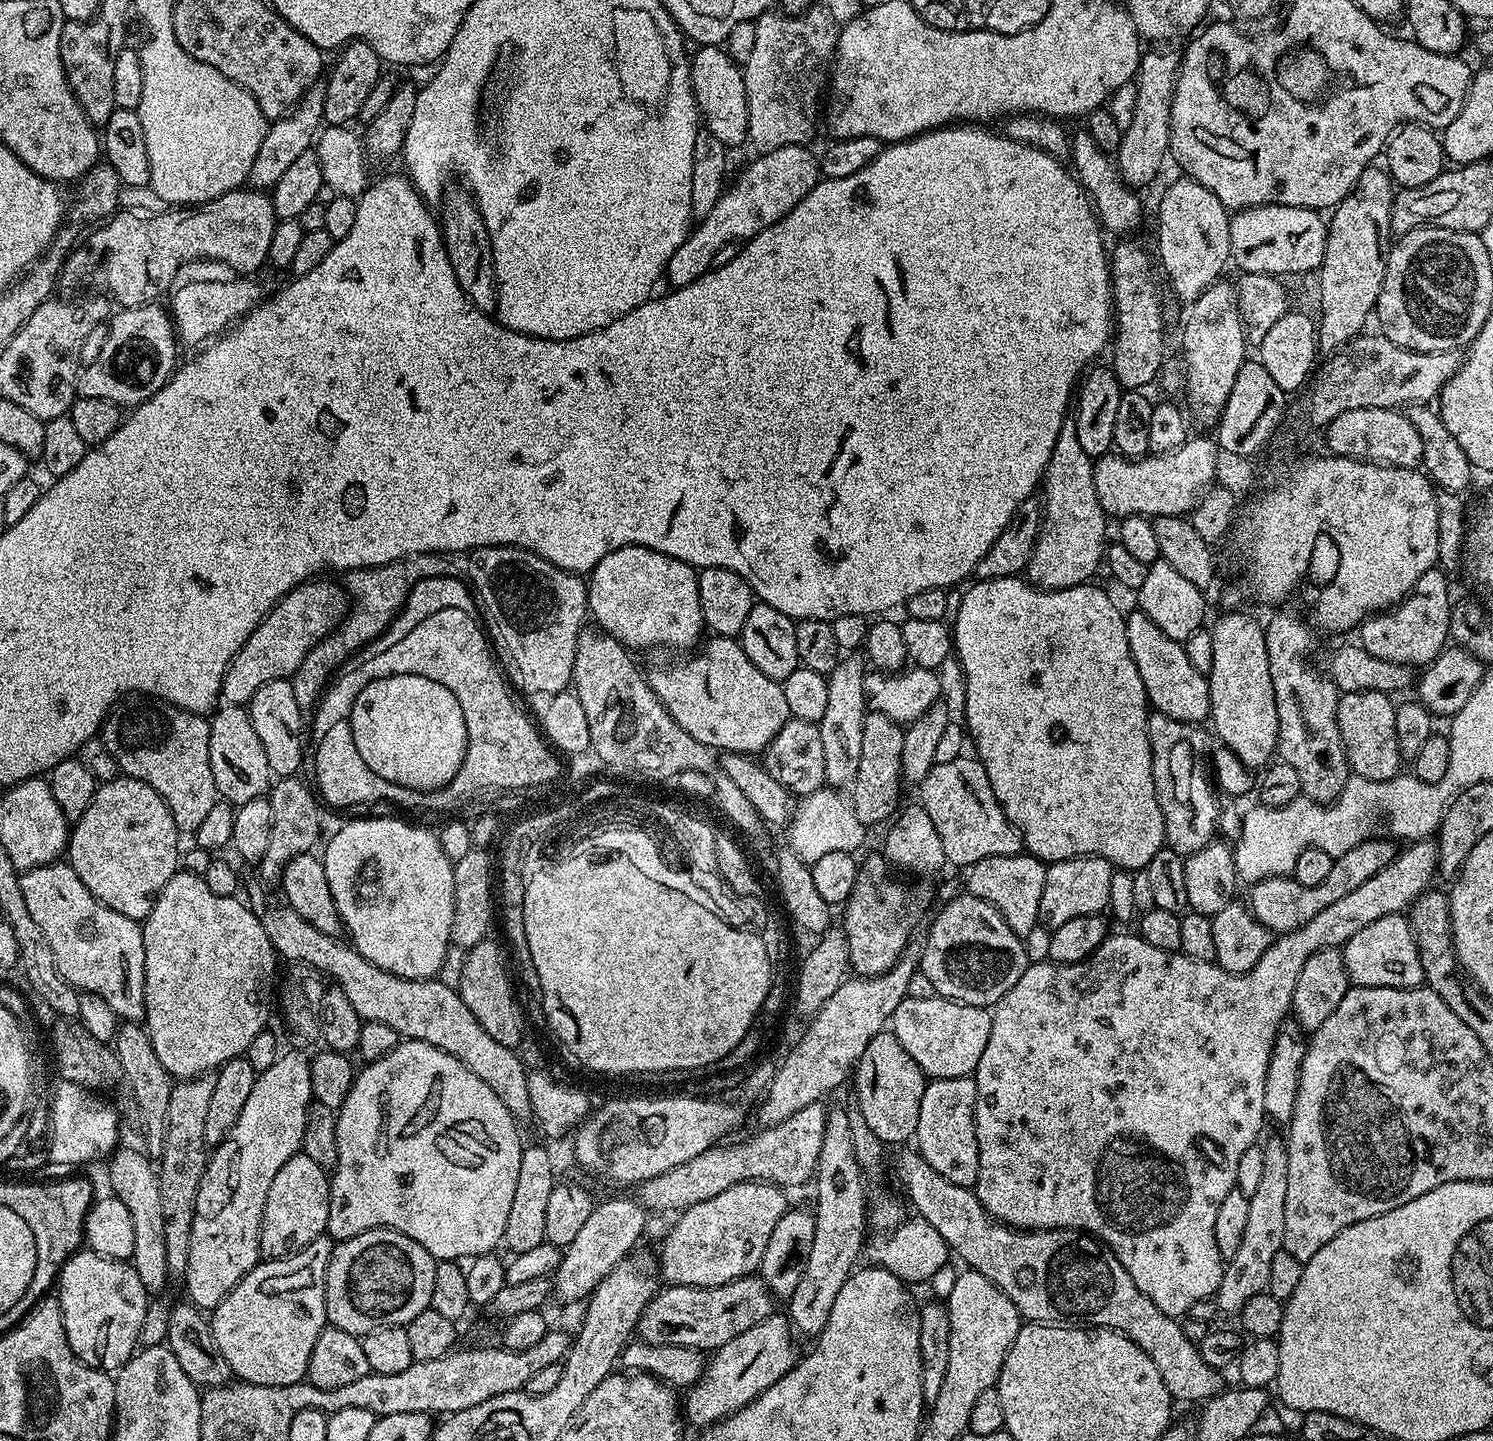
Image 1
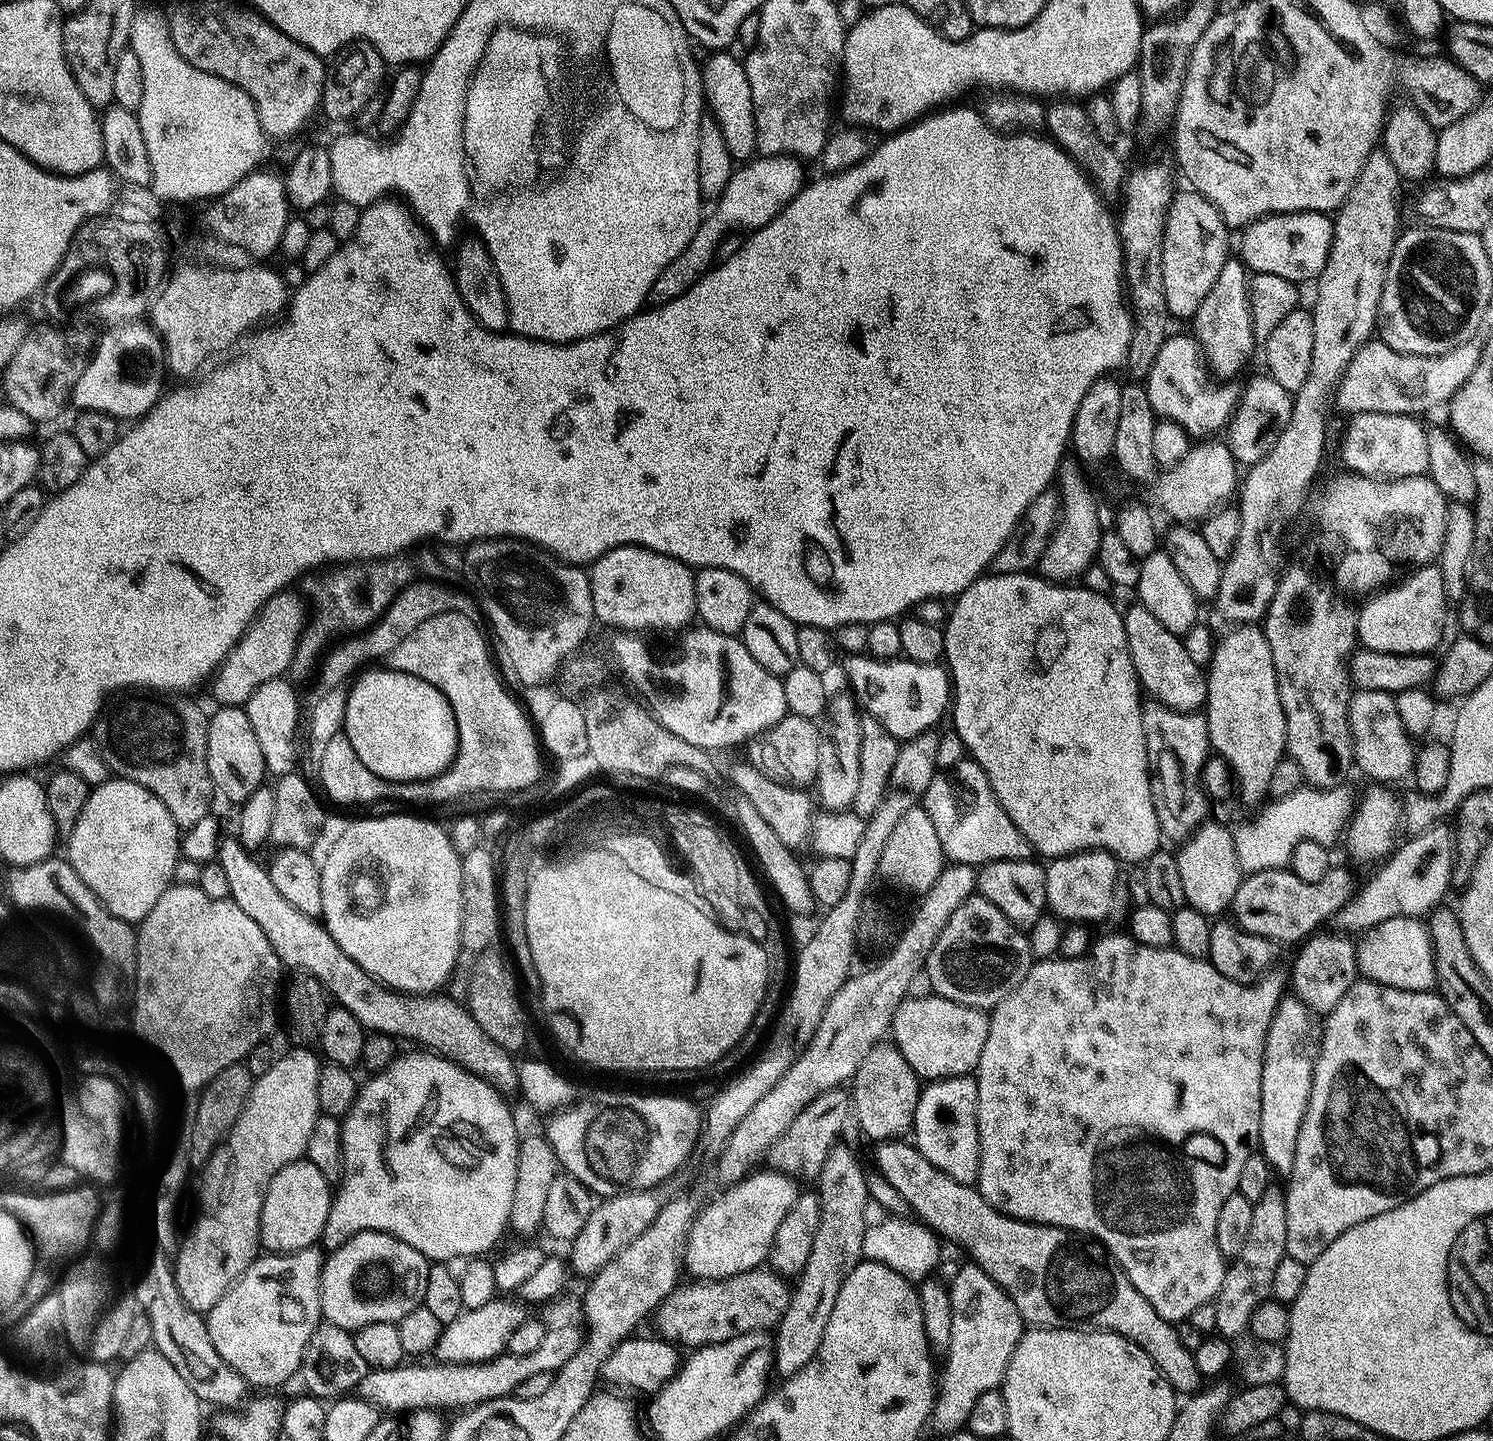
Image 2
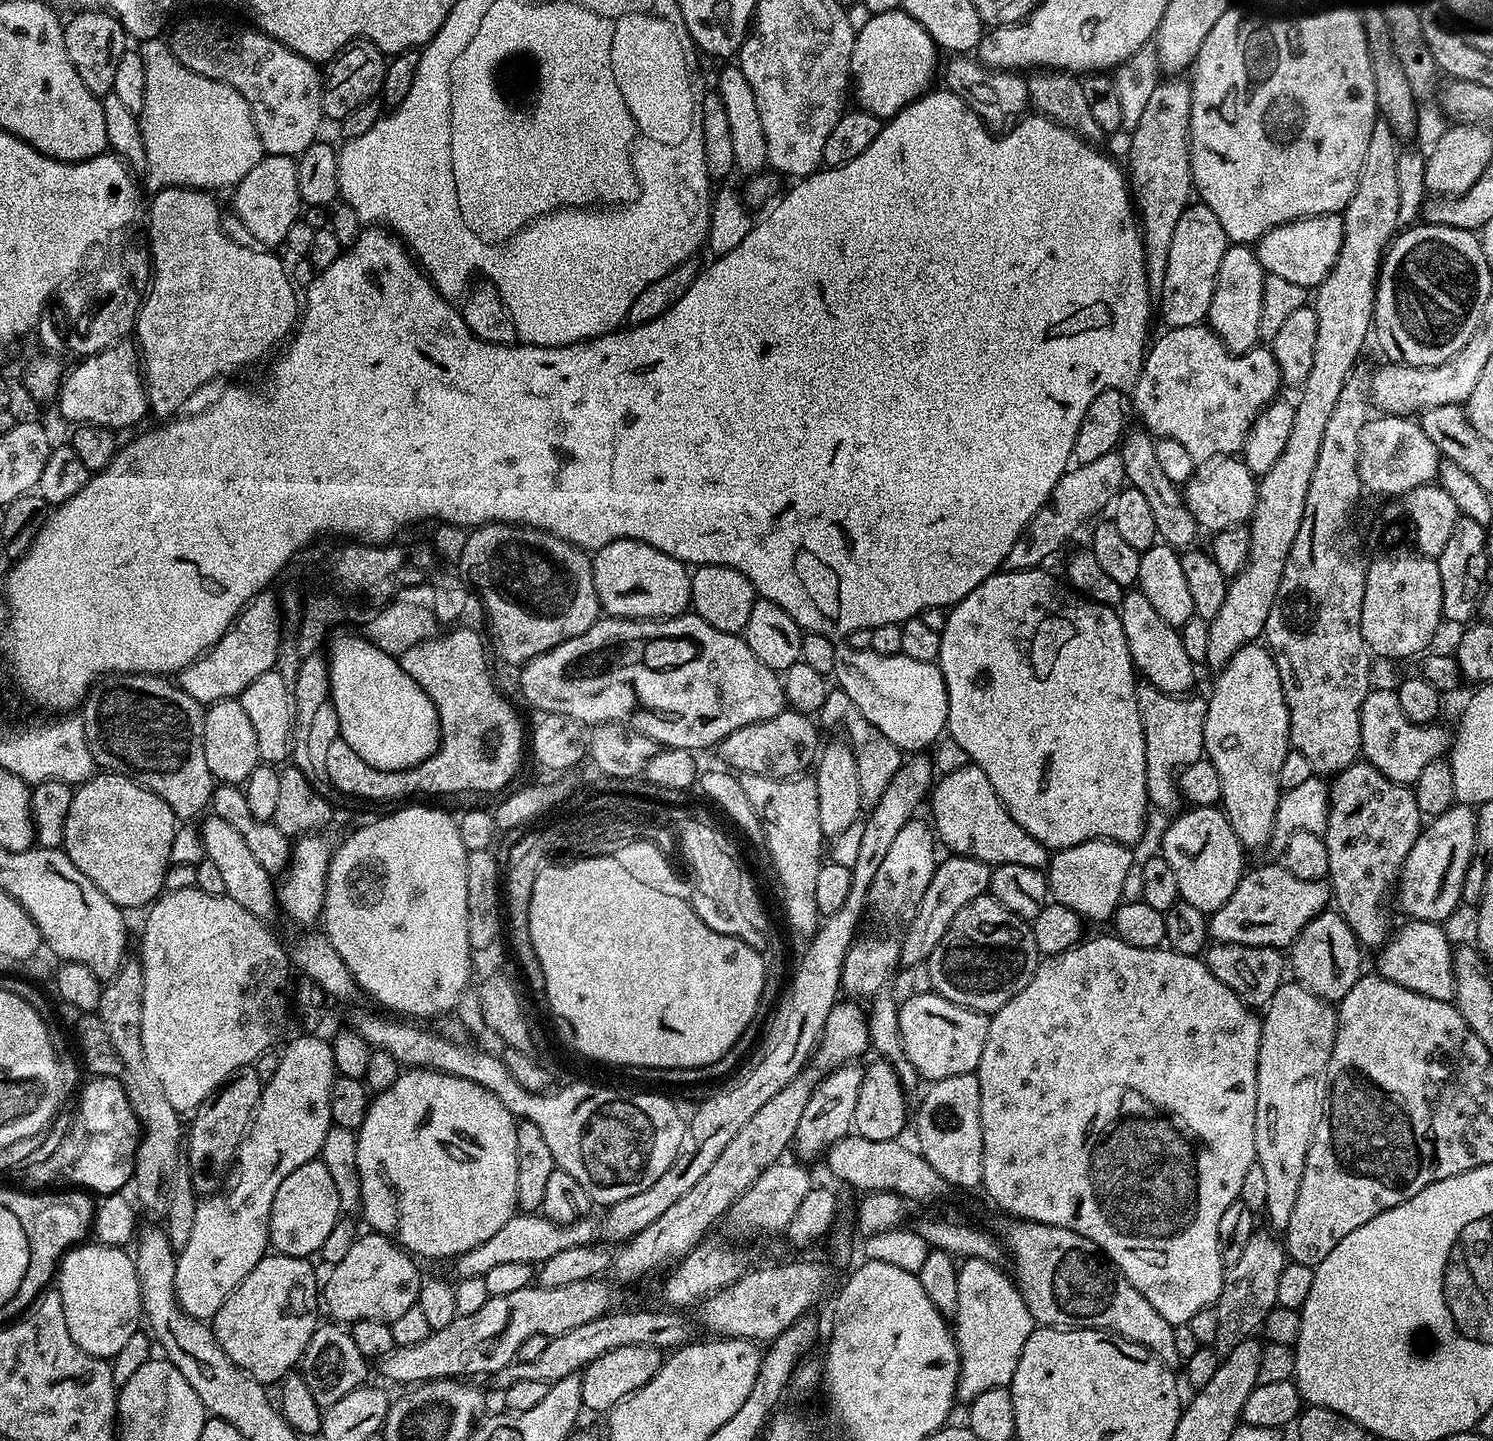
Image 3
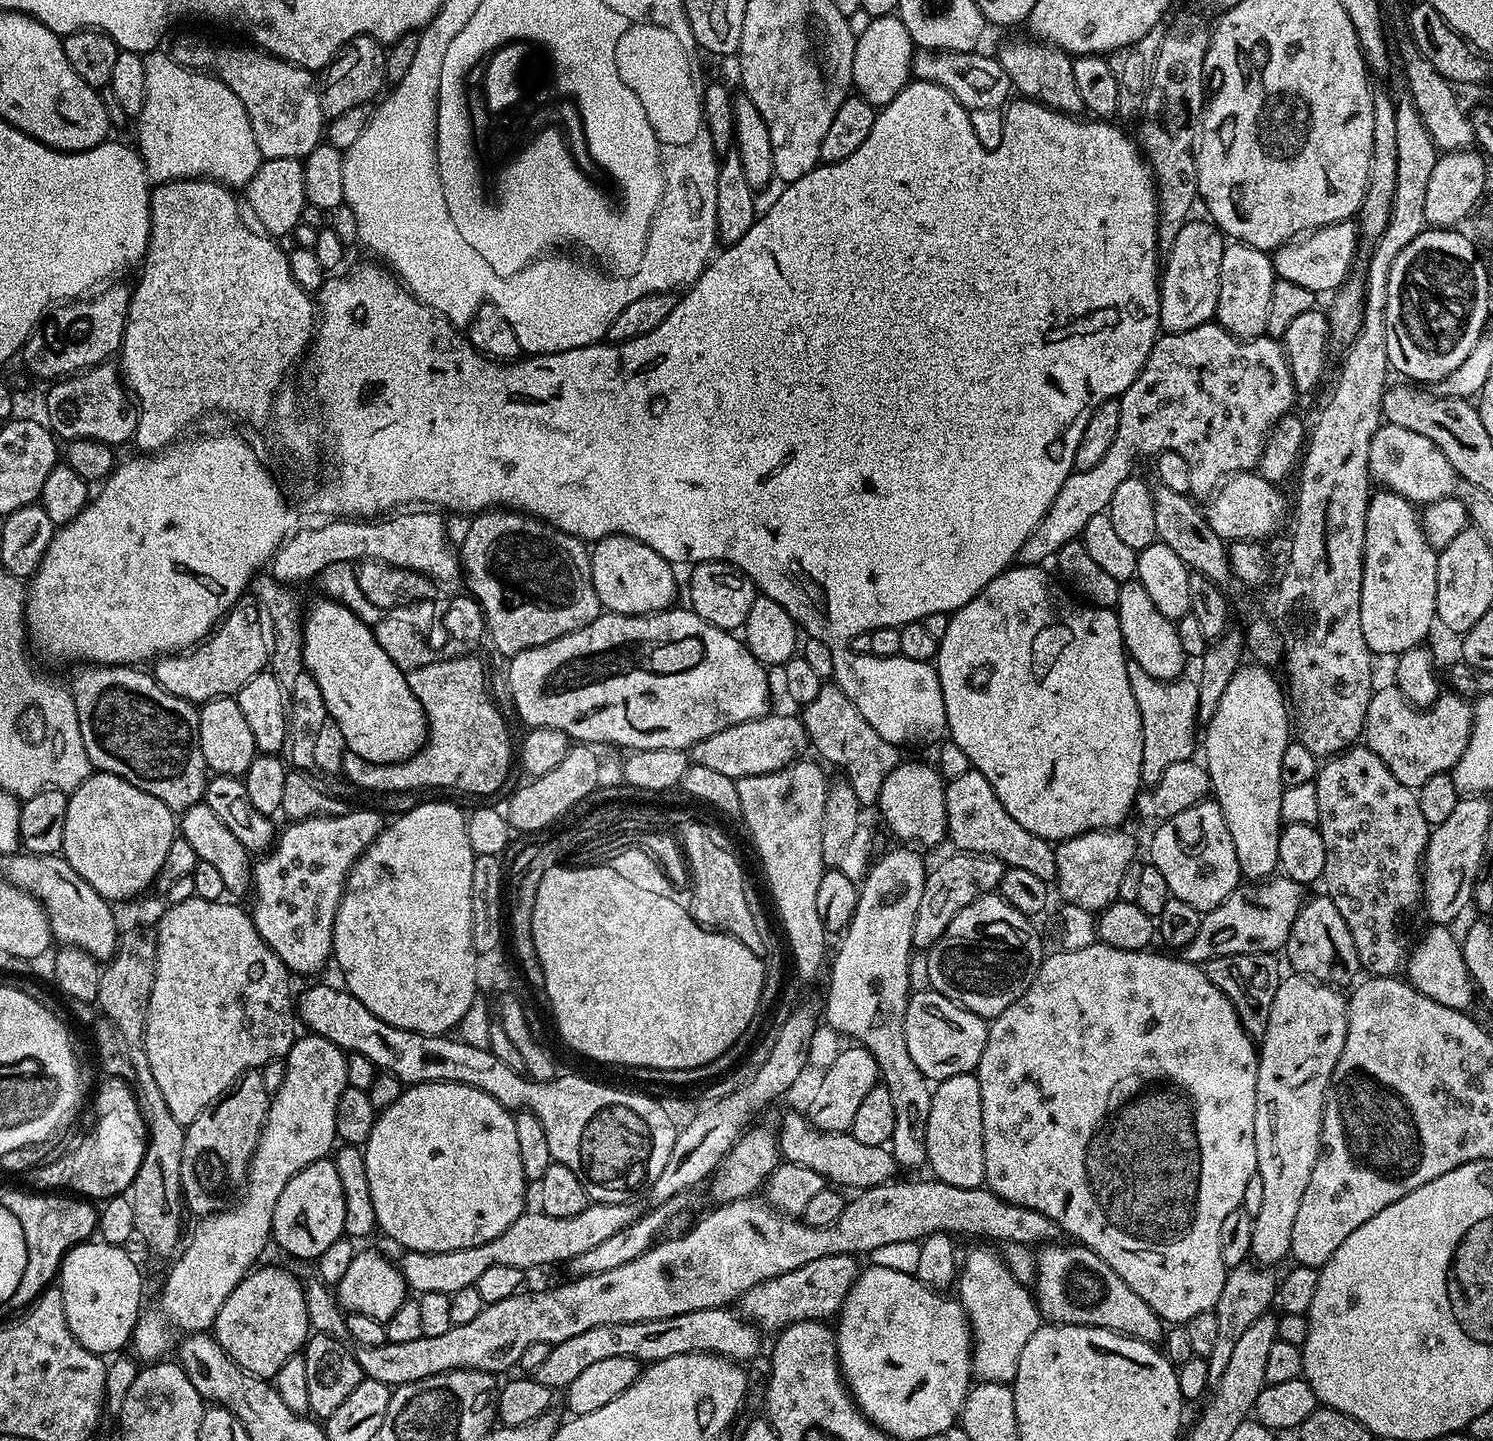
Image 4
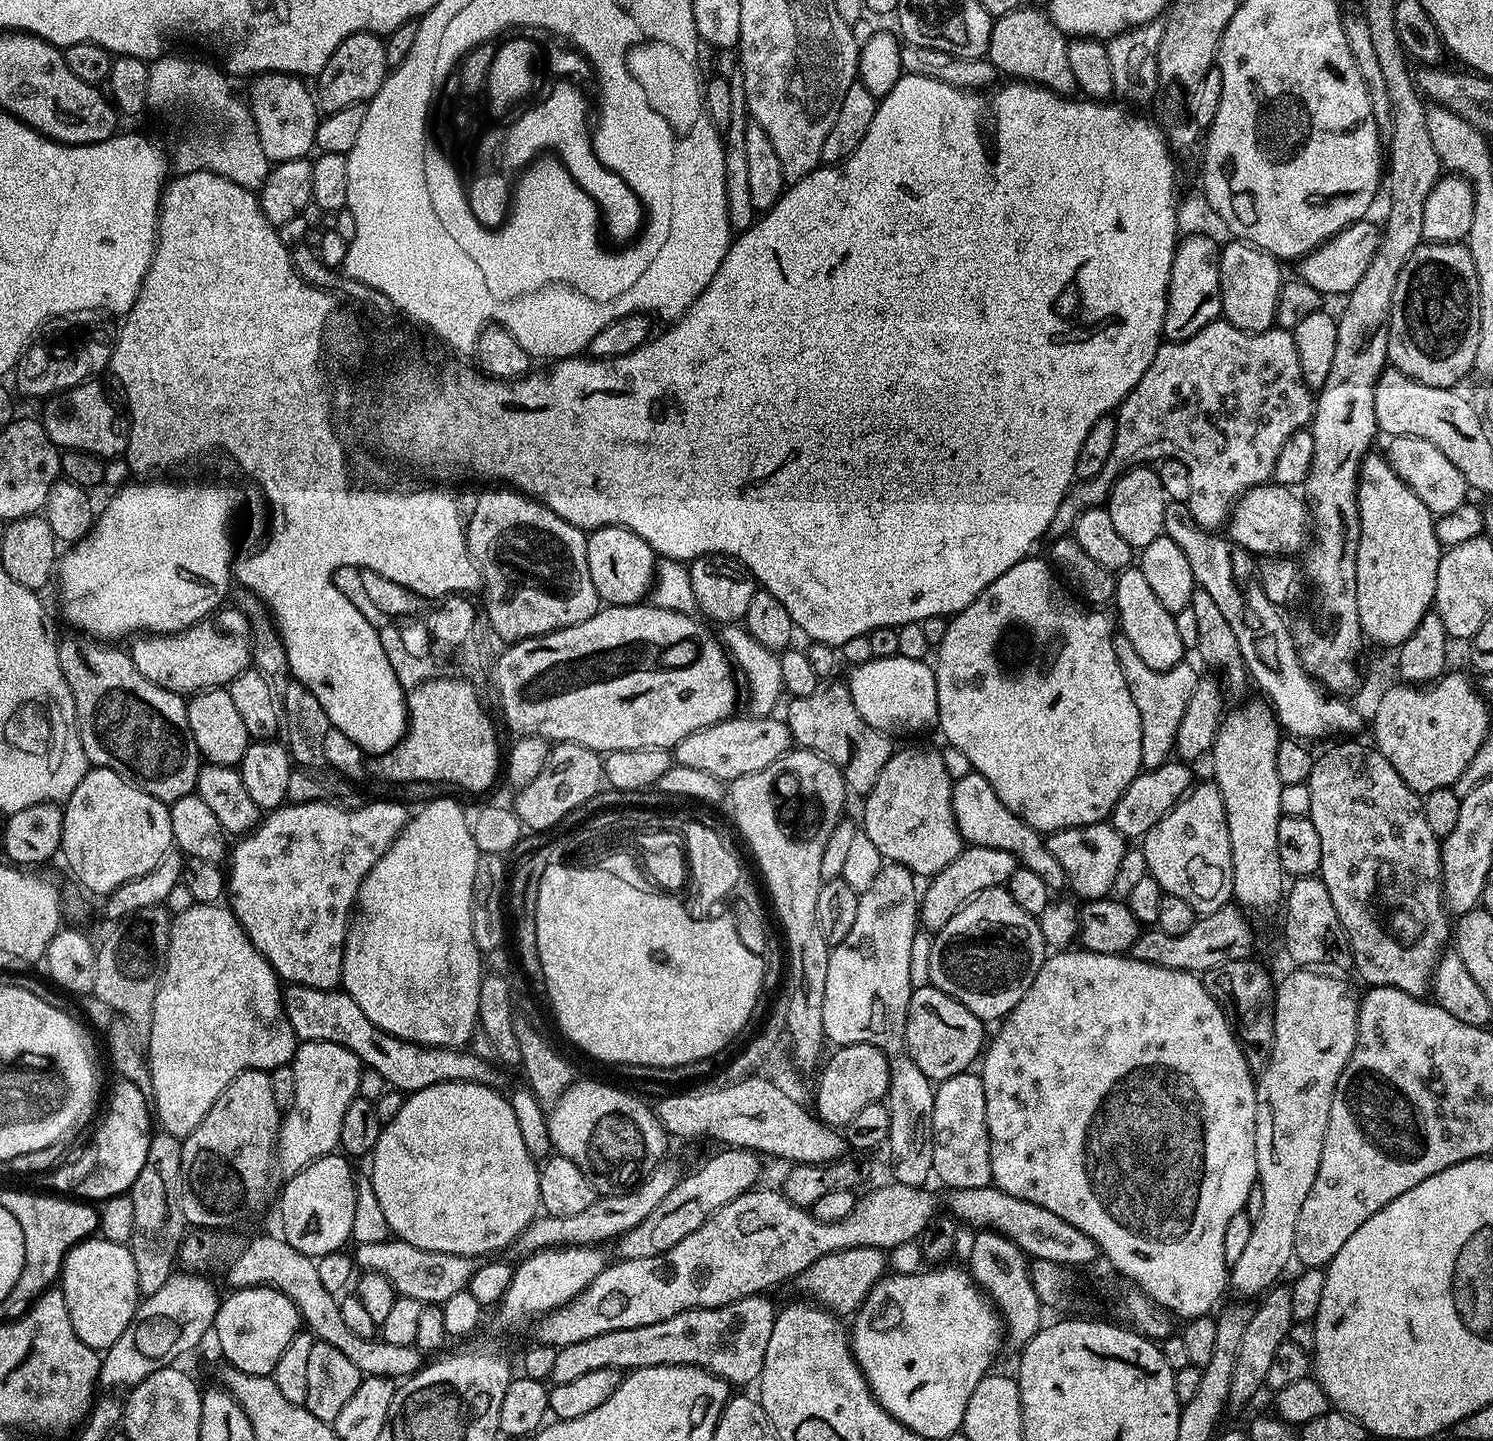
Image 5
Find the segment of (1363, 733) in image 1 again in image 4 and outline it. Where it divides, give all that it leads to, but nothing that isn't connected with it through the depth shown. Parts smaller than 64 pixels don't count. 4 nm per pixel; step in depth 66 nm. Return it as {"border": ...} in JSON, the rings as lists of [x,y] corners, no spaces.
{"border":[[[1394,686],[1377,687],[1370,698],[1364,719],[1363,743],[1402,782],[1402,786],[1418,790],[1439,772],[1451,773],[1462,758],[1472,733],[1473,705],[1463,696],[1441,694],[1435,704],[1423,710],[1415,708]]]}

